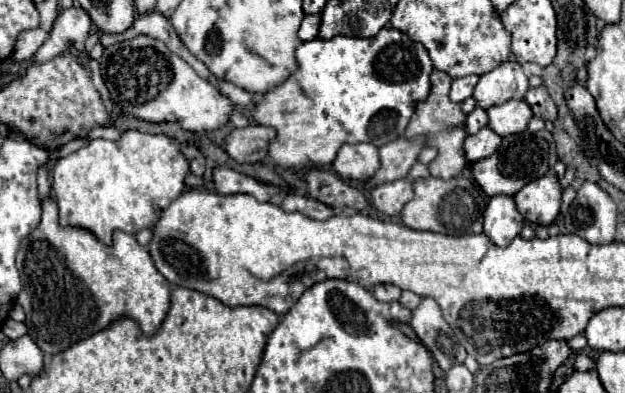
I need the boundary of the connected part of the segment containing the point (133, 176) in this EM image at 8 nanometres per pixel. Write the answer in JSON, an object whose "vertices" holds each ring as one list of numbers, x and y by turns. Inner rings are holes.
{"vertices":[[139,130,123,132,117,142,91,140,89,146,73,152,67,158,59,158,53,170,53,194,59,206,61,226,73,226,93,232,97,240,111,246,115,230,137,234,143,228,151,228,159,220,159,212,165,210,185,188,185,176,189,174,189,160,181,154,181,146,163,134,143,134]]}

